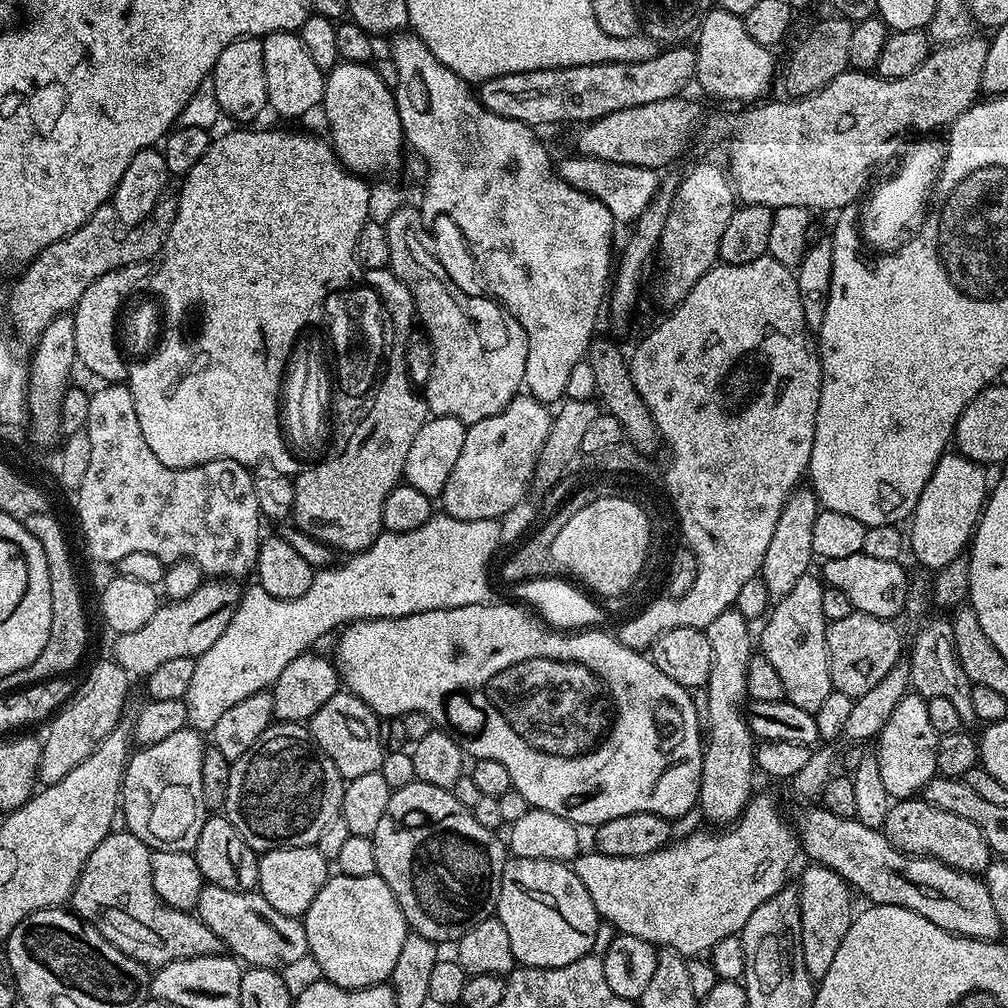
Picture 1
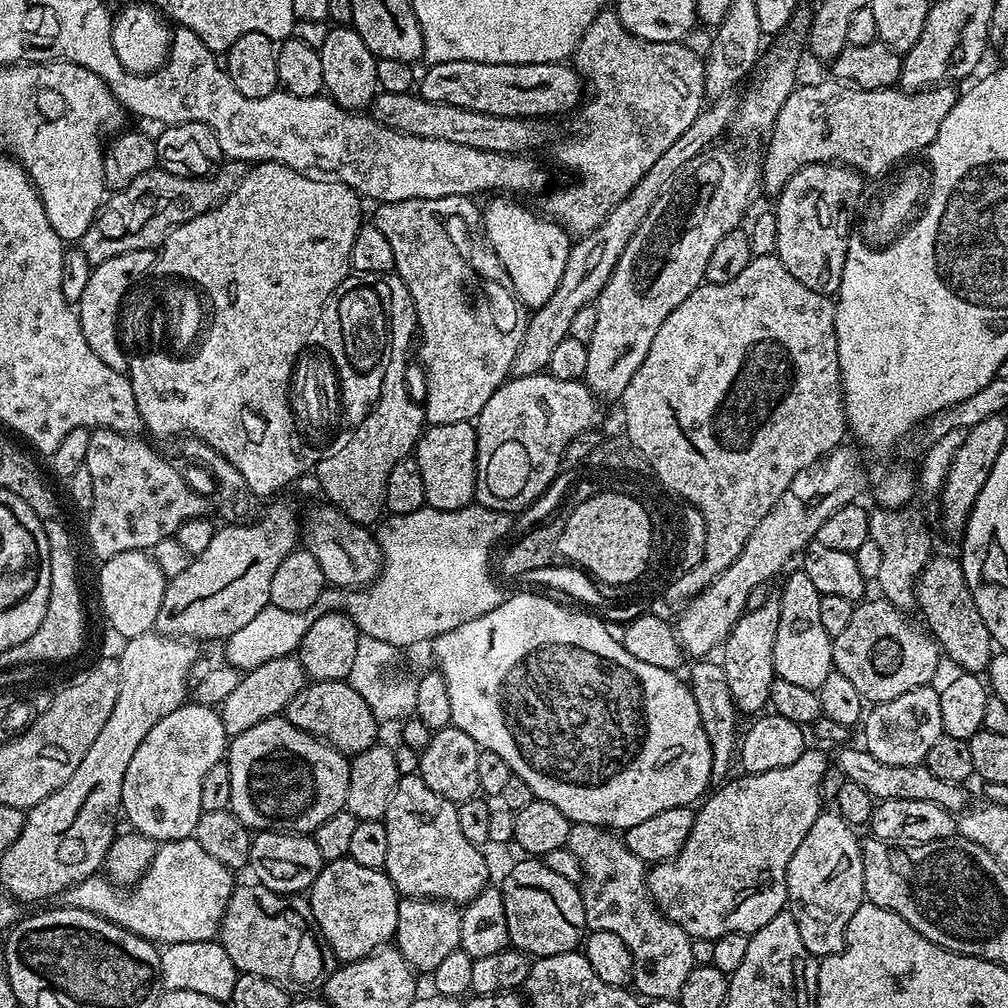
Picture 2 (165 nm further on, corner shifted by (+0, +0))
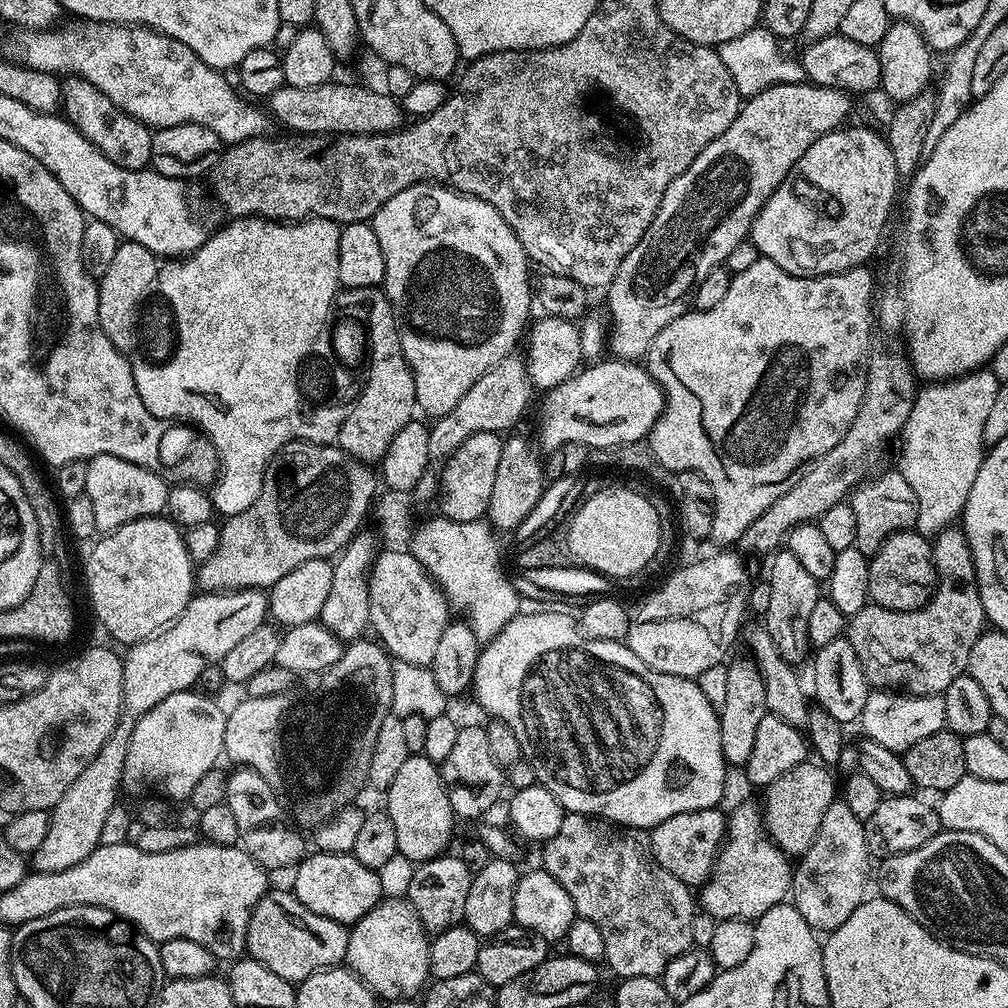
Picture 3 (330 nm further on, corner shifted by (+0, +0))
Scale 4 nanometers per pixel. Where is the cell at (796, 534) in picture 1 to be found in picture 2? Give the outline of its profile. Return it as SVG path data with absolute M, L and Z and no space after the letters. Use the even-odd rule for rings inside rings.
M769 594L766 603L753 612L745 611L736 620L736 625L728 632L723 642L722 663L726 670L726 686L730 686L730 698L737 713L765 711L770 698L770 686L777 679L774 670L774 638L778 638L778 618L780 617L779 595Z

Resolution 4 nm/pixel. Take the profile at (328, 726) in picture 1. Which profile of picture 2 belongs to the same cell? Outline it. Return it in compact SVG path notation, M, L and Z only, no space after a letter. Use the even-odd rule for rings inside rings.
M314 680L305 683L294 698L290 698L286 719L298 730L310 733L345 754L355 754L377 743L378 721L361 694L347 680Z

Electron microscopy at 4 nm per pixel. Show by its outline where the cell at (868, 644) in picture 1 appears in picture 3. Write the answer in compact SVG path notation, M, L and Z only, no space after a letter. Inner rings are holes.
M953 526L942 530L934 538L932 554L936 561L938 583L932 599L922 608L899 612L883 608L881 604L867 603L846 624L846 638L862 662L862 674L866 674L869 685L876 690L899 690L909 696L939 696L954 682L954 678L965 675L970 662L970 650L985 631L986 617L982 598L978 594L978 582L974 570L974 558L963 531Z

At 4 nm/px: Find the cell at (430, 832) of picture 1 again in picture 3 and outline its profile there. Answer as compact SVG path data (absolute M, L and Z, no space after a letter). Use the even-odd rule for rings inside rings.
M410 754L394 782L386 789L388 805L386 811L394 830L398 833L398 853L412 862L432 860L445 851L448 839L452 836L452 807L439 767L423 754Z

